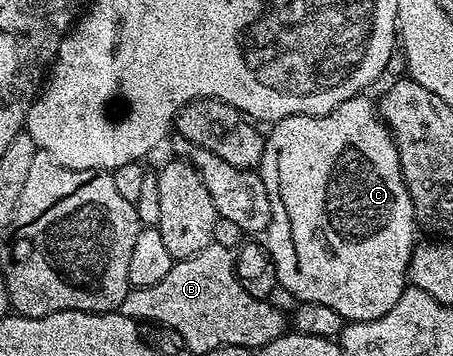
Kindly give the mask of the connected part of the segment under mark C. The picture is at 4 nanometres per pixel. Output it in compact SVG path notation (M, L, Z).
M370 94L355 95L349 101L337 105L324 115L287 115L274 124L271 132L267 131L264 141L264 153L258 165L258 173L263 178L265 193L269 193L269 209L271 220L265 232L265 246L271 254L273 265L277 269L279 287L287 290L299 303L316 303L325 305L337 313L341 313L344 321L360 323L373 321L385 317L393 305L401 297L401 293L409 286L407 270L411 264L411 255L415 252L417 242L417 220L413 201L409 197L409 189L405 189L405 181L401 173L401 161L397 153L395 140L391 138L391 130L383 122L378 110L376 100L370 99Z

